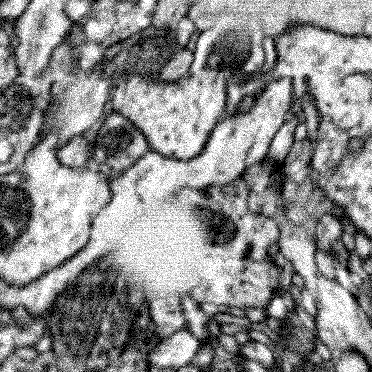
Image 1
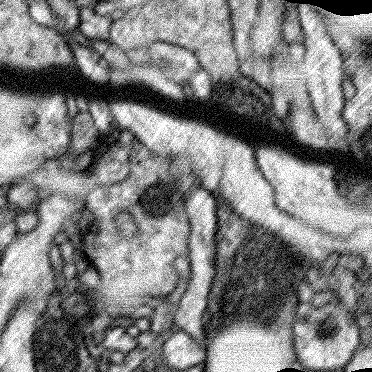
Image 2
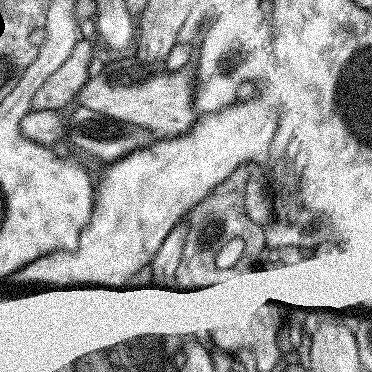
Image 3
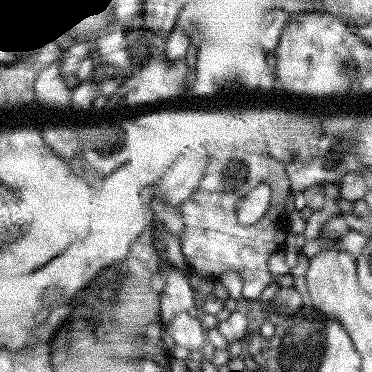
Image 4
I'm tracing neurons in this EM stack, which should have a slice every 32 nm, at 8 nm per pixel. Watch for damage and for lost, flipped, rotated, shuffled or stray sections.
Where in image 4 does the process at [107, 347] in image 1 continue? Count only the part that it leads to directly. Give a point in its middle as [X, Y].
[108, 345]

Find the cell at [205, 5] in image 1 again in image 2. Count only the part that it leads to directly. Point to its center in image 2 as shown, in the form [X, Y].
[177, 64]

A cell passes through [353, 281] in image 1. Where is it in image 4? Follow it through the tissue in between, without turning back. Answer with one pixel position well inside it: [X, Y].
[354, 243]

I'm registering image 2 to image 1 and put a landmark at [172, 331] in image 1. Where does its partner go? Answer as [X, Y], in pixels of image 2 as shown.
[186, 328]

